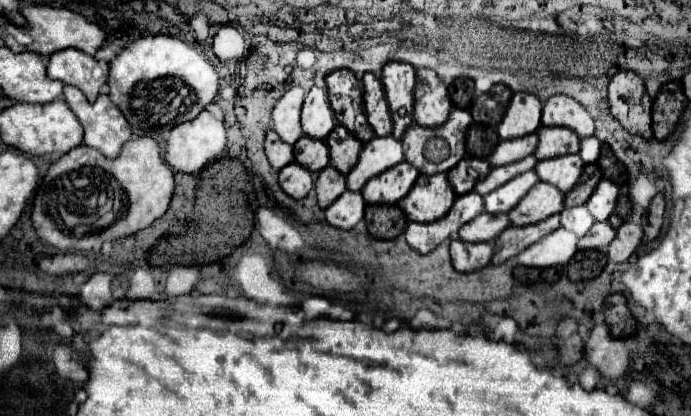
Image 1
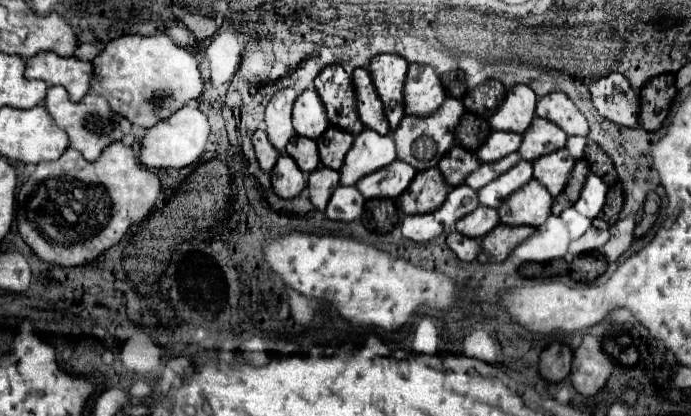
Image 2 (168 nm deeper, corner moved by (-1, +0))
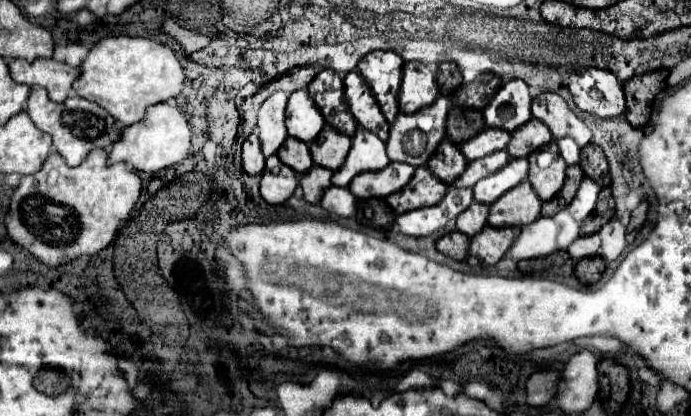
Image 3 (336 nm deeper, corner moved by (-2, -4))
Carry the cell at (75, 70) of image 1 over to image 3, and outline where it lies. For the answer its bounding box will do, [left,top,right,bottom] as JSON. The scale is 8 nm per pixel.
[8,59,80,103]

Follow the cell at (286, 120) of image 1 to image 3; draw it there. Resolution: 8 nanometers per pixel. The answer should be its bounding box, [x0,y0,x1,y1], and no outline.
[258,99,288,157]

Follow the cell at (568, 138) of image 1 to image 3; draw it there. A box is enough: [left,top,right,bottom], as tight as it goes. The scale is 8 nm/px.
[508,119,554,157]

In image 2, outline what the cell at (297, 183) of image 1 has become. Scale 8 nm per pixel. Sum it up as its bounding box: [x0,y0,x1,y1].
[271,155,307,199]

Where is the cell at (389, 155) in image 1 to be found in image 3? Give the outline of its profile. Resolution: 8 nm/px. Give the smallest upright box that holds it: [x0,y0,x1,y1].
[332,127,390,187]

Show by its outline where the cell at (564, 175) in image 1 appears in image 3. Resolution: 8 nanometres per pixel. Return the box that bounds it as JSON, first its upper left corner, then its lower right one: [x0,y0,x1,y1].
[528,143,568,201]

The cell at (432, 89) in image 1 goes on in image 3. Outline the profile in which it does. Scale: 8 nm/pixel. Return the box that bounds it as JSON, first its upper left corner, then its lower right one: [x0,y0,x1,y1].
[398,61,438,113]

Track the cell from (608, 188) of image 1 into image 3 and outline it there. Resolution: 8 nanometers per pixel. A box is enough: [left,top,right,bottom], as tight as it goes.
[568,177,600,221]

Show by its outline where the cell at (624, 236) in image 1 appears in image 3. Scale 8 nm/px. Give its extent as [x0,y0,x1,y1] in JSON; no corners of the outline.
[600,221,626,261]

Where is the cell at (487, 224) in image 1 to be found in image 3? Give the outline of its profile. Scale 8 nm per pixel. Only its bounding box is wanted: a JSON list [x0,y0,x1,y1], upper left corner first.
[456,203,488,237]

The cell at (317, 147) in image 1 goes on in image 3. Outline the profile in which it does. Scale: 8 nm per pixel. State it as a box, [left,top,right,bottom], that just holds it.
[278,137,314,173]

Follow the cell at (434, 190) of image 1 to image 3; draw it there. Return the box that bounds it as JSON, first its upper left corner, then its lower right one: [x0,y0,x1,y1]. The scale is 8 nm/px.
[386,167,448,215]

